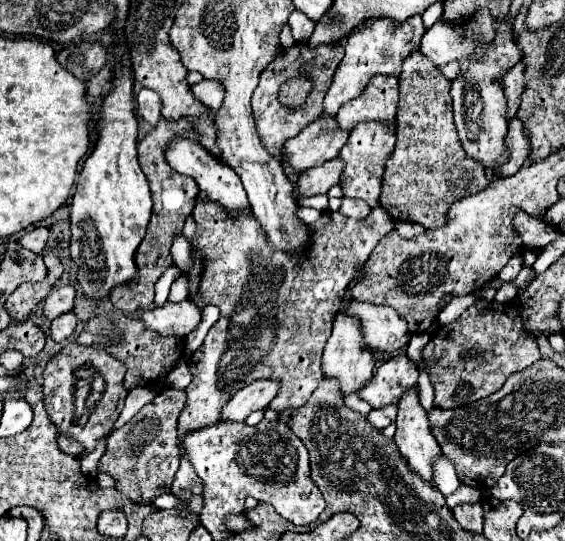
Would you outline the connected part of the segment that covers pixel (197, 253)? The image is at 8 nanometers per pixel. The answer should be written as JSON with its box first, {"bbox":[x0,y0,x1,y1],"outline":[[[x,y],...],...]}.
{"bbox":[178,198,394,444],"outline":[[[198,198],[192,216],[196,220],[196,234],[188,244],[194,264],[186,272],[190,300],[194,300],[200,310],[204,310],[208,304],[218,306],[220,320],[208,330],[204,346],[188,360],[188,368],[194,378],[186,388],[188,400],[184,412],[178,418],[178,444],[186,432],[220,422],[220,410],[230,400],[230,396],[254,380],[272,378],[280,384],[280,390],[268,408],[278,412],[288,408],[302,408],[324,378],[320,360],[332,332],[332,320],[340,310],[348,284],[352,282],[352,272],[356,272],[356,268],[352,268],[352,260],[368,260],[380,238],[384,238],[394,228],[394,220],[380,206],[372,208],[370,216],[364,220],[352,220],[340,212],[326,210],[322,212],[320,220],[310,226],[314,230],[312,254],[306,260],[298,260],[290,254],[270,250],[252,214],[232,216],[216,202]]]}

